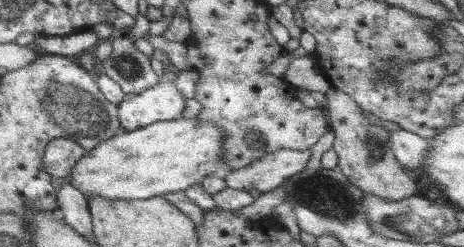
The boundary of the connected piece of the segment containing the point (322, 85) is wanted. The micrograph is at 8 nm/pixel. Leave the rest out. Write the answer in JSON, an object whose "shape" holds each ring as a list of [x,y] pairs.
{"shape":[[[309,54],[299,58],[295,58],[292,55],[289,67],[285,70],[283,78],[301,89],[327,93],[330,90],[330,82],[321,72],[316,72],[316,66],[317,59]]]}

